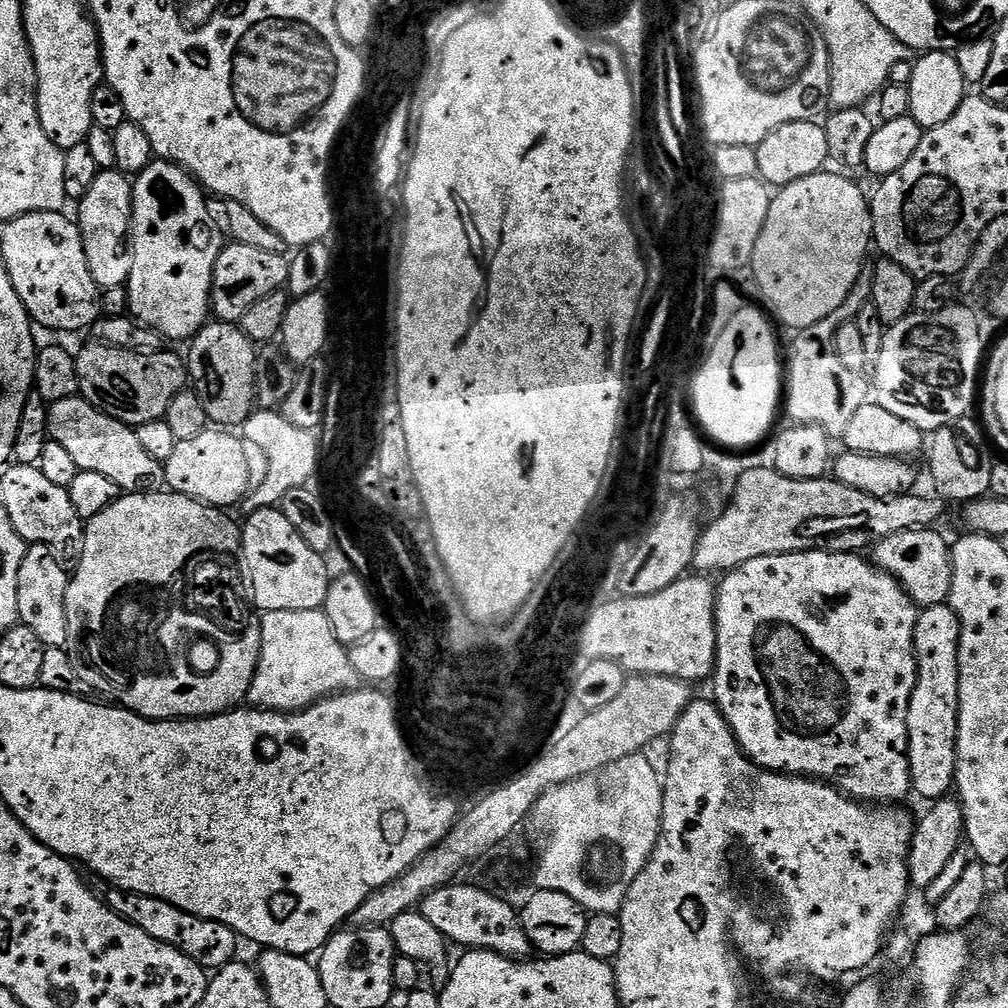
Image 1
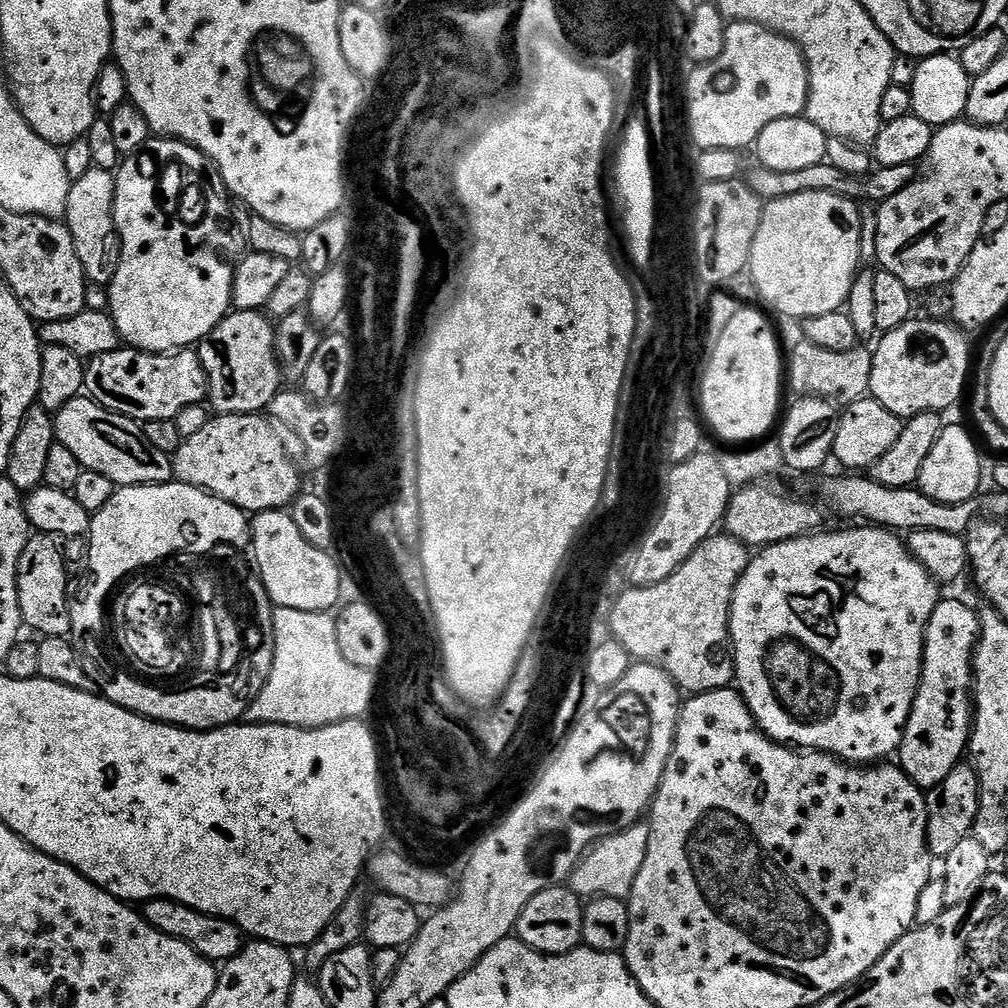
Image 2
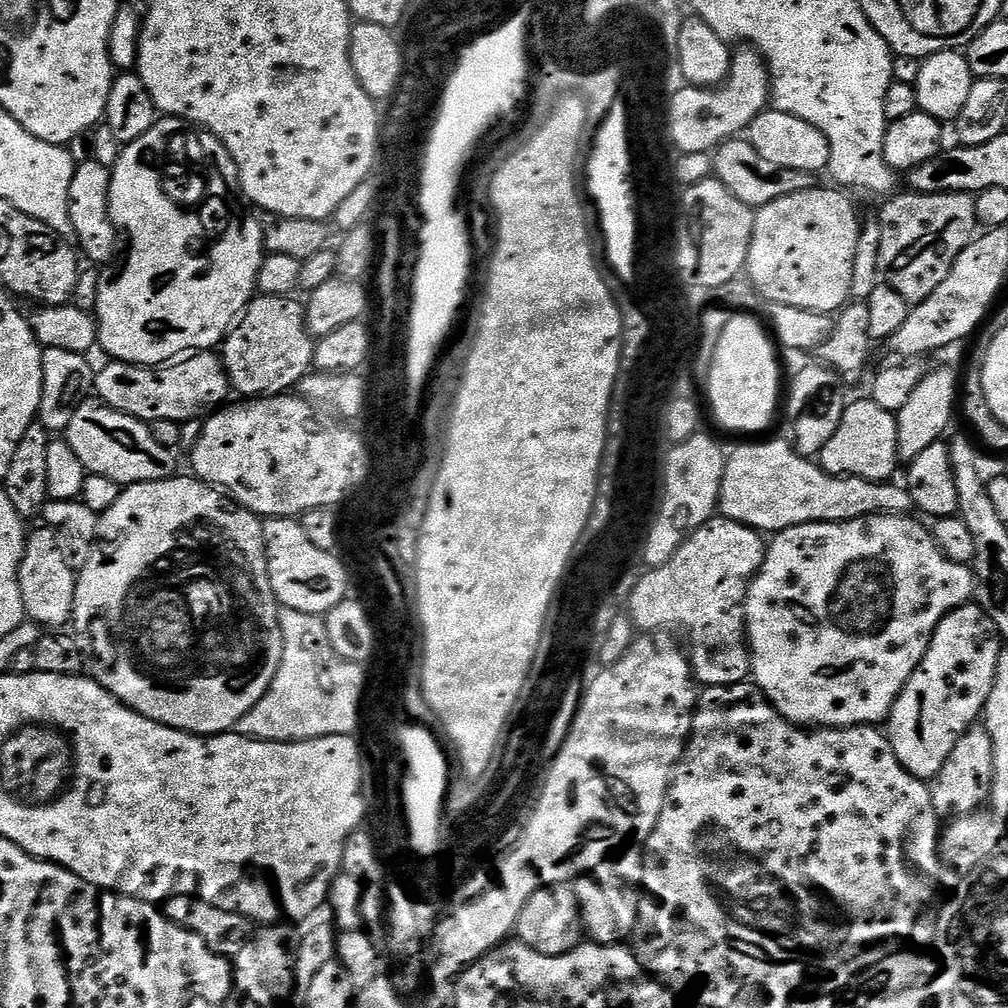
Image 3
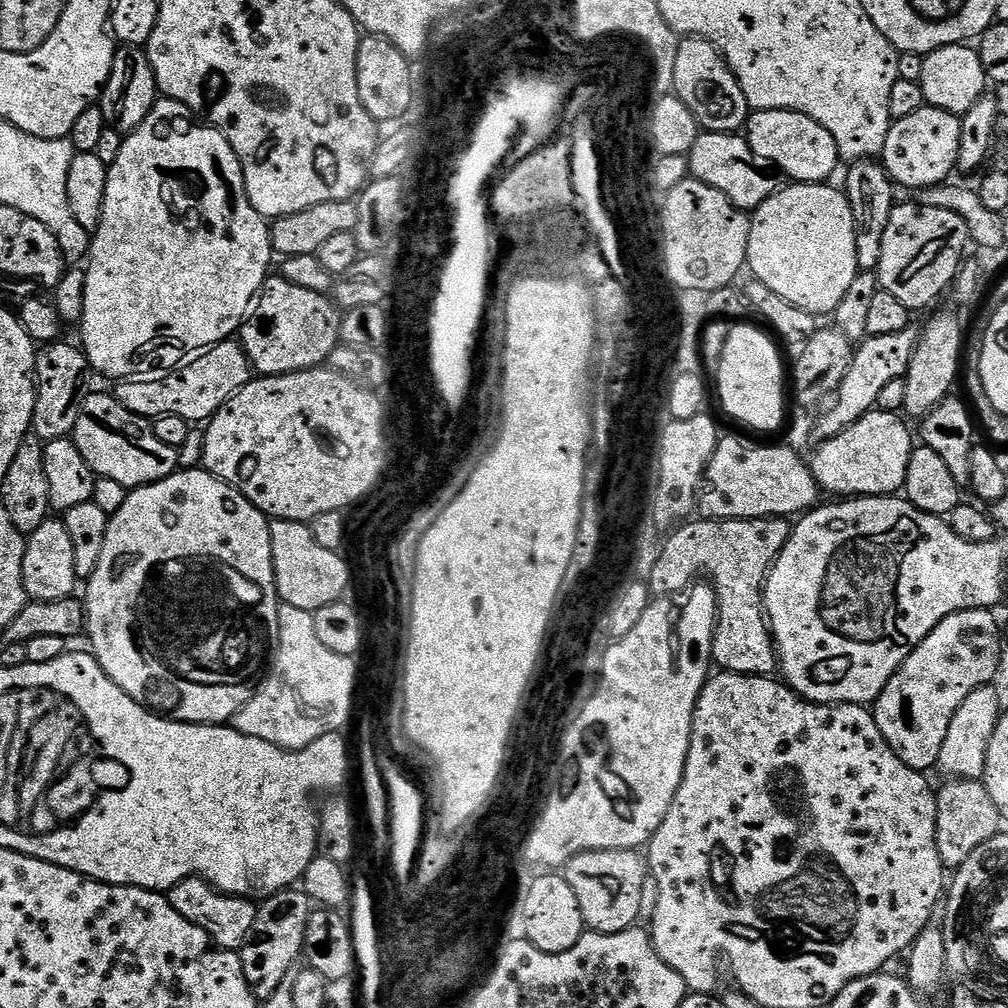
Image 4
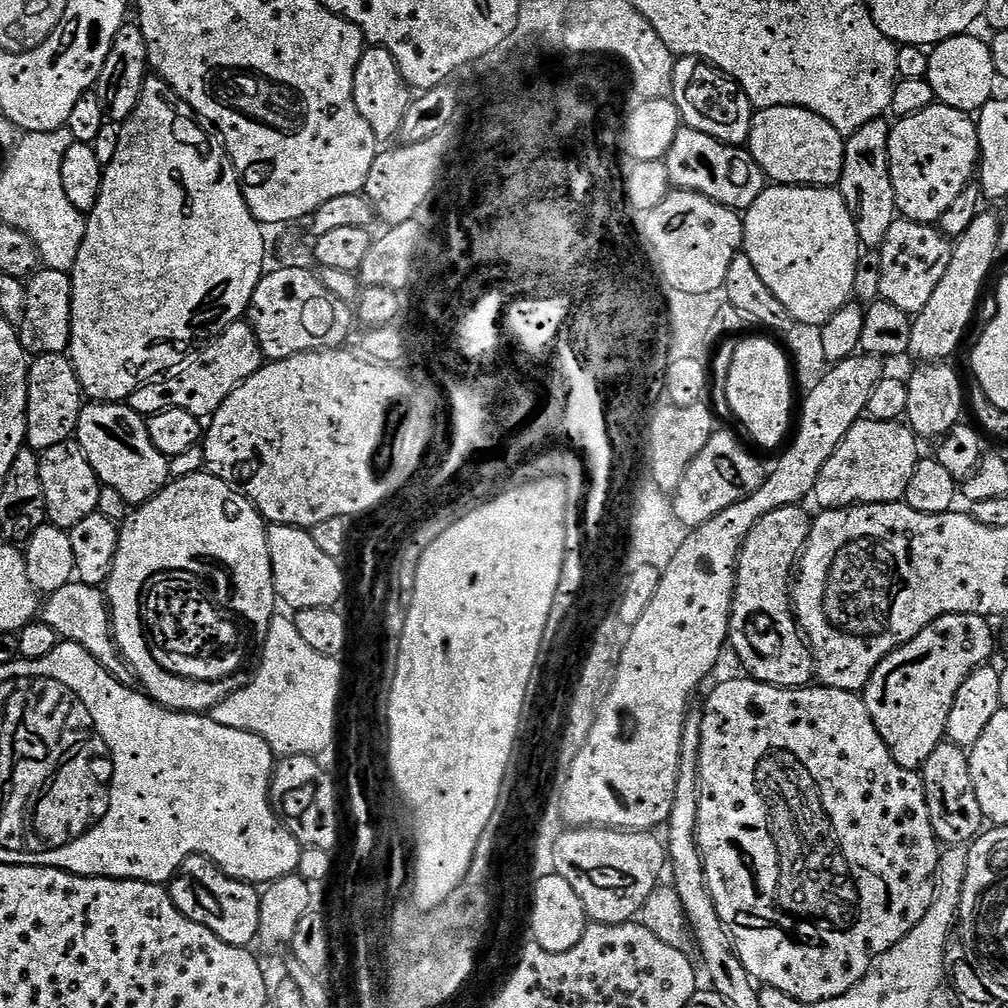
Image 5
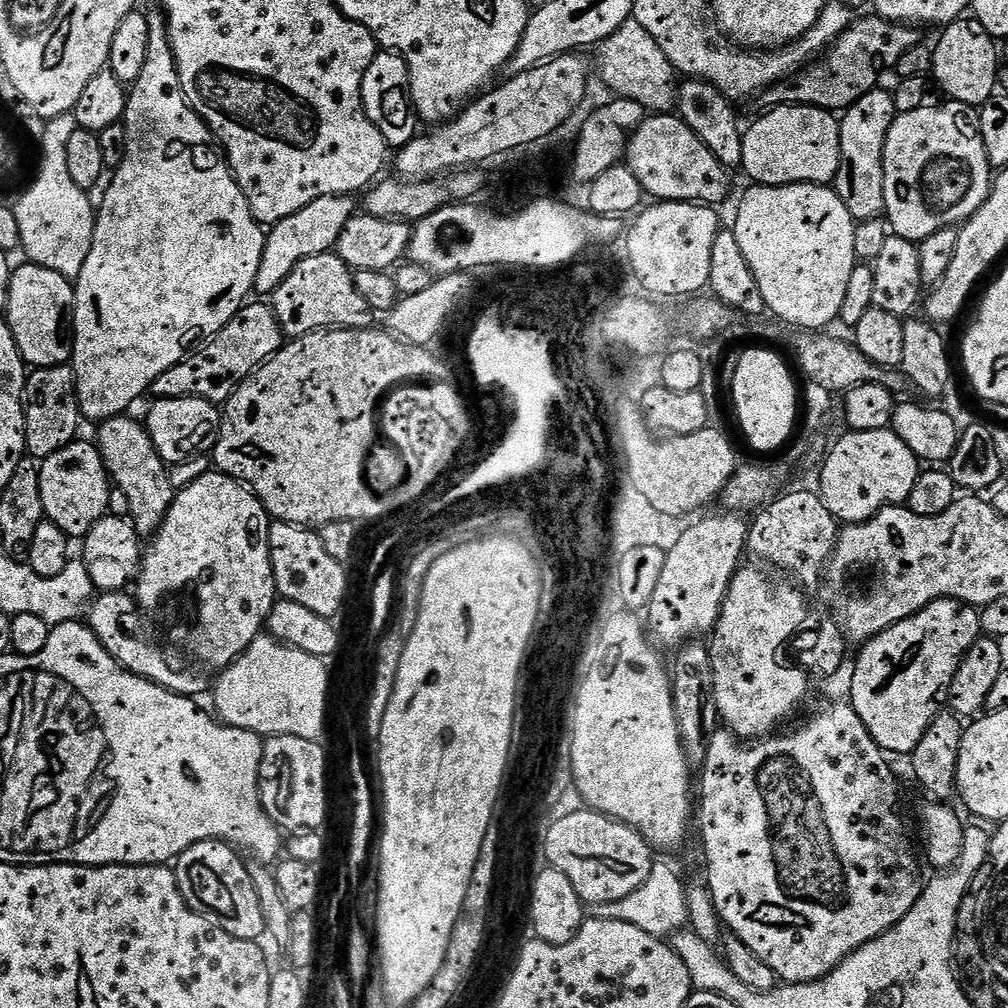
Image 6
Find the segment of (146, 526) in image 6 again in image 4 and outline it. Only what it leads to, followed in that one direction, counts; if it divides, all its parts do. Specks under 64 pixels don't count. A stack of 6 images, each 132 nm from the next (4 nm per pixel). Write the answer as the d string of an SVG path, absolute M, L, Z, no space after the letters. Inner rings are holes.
M96 392L81 399L80 413L70 436L97 477L114 478L114 482L122 482L129 490L165 480L178 468L177 449L166 446L166 442L158 442L158 434L154 434L151 423L126 410L126 406L119 404L115 395L109 393L107 396L104 392Z

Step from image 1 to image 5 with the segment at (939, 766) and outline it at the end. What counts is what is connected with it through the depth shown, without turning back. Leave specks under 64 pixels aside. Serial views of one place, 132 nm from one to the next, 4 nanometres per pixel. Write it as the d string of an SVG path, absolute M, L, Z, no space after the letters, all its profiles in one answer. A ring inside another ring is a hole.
M954 614L938 618L910 642L896 648L876 667L863 690L864 705L882 734L894 762L903 768L919 770L934 746L946 736L946 722L958 686L976 668L985 667L992 656L996 640L987 619L974 614Z

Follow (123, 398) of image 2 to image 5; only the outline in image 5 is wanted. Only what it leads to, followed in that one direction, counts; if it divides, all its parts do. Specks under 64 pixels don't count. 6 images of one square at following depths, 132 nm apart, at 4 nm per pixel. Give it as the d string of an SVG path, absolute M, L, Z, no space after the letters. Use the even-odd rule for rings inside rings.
M241 318L226 326L224 332L207 341L199 350L193 351L184 363L134 390L126 403L145 418L164 412L167 408L186 410L197 418L210 418L220 409L222 402L226 402L229 394L246 382L246 378L253 376L265 362L251 324Z

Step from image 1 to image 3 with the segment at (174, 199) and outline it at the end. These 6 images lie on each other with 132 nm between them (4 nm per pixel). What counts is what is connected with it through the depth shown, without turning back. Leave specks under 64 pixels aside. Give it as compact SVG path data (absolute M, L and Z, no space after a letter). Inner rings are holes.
M157 119L155 126L146 130L146 134L142 134L142 138L123 145L118 162L110 170L112 173L110 218L114 222L118 237L118 259L109 263L100 272L94 315L96 317L96 338L99 351L104 351L108 358L122 364L155 366L175 361L185 354L215 349L224 337L232 331L248 303L257 295L258 270L266 255L259 215L251 207L246 206L245 201L241 199L240 188L224 188L224 180L216 180L216 172L212 172L212 192L234 192L239 195L235 200L228 200L228 204L232 204L232 216L236 216L236 220L228 220L228 224L224 224L224 220L212 220L212 216L208 216L208 220L196 220L196 216L180 216L180 212L176 212L176 208L172 208L172 204L168 204L168 200L164 200L164 196L160 196L160 180L156 180L156 168L148 168L148 164L156 164L156 152L160 152L160 148L164 148L164 136L168 136L168 132L176 132L176 124L163 124L160 119Z

